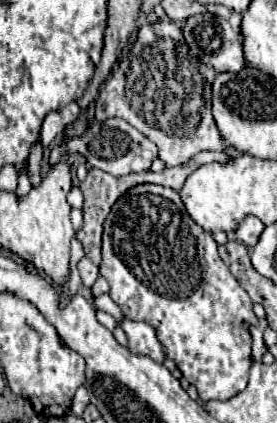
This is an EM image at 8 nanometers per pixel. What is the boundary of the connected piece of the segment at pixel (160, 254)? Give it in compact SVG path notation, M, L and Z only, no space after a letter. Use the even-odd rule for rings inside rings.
M141 183L115 201L105 221L103 261L99 271L109 281L109 295L121 307L123 315L131 321L145 321L155 329L167 357L173 359L183 377L197 387L201 401L227 401L247 387L251 367L251 333L241 327L241 321L259 325L259 319L253 313L253 301L217 255L213 235L207 235L187 211L183 225L183 201L177 191L163 185ZM177 239L181 239L181 251L171 261L169 249L177 245Z

